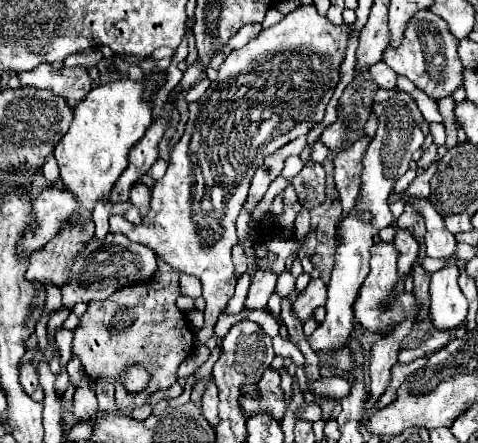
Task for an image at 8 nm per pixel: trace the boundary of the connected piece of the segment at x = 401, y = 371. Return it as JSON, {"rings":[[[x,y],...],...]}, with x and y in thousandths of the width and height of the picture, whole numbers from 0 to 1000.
{"rings":[[[895,808],[866,813],[866,817],[858,817],[858,822],[824,822],[820,858],[816,858],[816,867],[812,867],[812,876],[808,876],[808,889],[799,889],[799,903],[791,903],[787,921],[803,921],[803,916],[812,916],[816,907],[824,907],[824,894],[828,894],[828,880],[837,876],[837,867],[854,853],[854,844],[870,840],[874,831],[883,831],[883,826],[891,822],[891,813],[895,813]]]}

